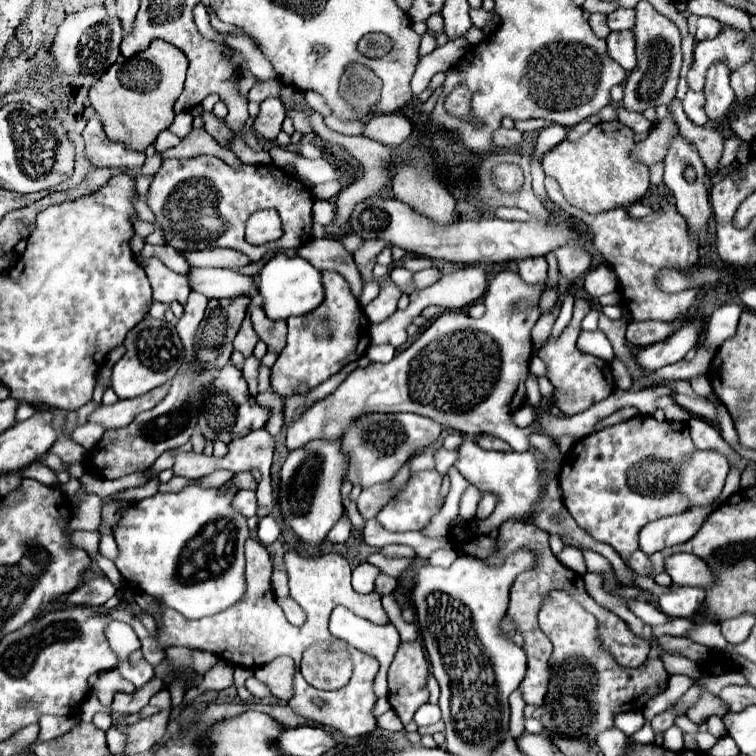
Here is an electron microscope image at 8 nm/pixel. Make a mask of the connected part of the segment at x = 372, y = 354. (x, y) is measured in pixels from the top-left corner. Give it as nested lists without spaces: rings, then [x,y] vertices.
[[[383,344],[383,346],[369,346],[367,348],[367,354],[365,354],[371,362],[389,362],[393,356],[395,356],[395,348],[389,346],[389,344]]]

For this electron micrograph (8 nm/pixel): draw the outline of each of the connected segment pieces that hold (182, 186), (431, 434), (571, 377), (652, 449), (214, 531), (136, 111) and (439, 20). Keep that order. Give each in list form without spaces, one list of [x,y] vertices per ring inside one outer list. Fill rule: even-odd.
[[[197,156],[197,158],[169,158],[163,160],[159,172],[155,174],[147,204],[153,210],[157,222],[169,238],[173,248],[209,248],[223,246],[233,248],[257,262],[271,248],[299,248],[311,240],[311,206],[313,192],[295,174],[277,168],[273,164],[241,164],[233,168],[217,156]],[[275,208],[283,222],[283,236],[275,242],[253,246],[245,242],[245,222],[257,210]]]
[[[369,414],[361,416],[349,432],[343,434],[343,452],[349,458],[345,480],[363,488],[391,480],[395,472],[419,450],[433,444],[441,434],[439,422],[419,414]]]
[[[575,300],[575,308],[573,308],[573,318],[569,322],[569,326],[561,332],[561,336],[553,342],[549,342],[547,346],[543,346],[537,356],[545,362],[547,366],[547,378],[549,382],[555,386],[555,406],[559,408],[559,412],[563,416],[573,416],[573,414],[579,414],[583,410],[587,410],[591,404],[595,402],[601,402],[605,400],[615,384],[613,384],[613,378],[611,378],[611,368],[609,368],[609,362],[605,360],[599,360],[595,356],[589,356],[589,354],[583,354],[575,348],[575,340],[581,332],[581,320],[583,316],[591,310],[591,304],[587,300]]]
[[[635,416],[621,424],[603,428],[581,438],[563,458],[563,468],[559,472],[559,484],[563,488],[563,504],[575,522],[587,530],[593,538],[615,546],[621,558],[627,558],[639,548],[639,530],[657,518],[681,514],[693,506],[709,506],[721,494],[729,472],[729,462],[725,456],[715,452],[699,452],[689,436],[689,426],[685,422],[657,422],[653,416]],[[689,456],[691,472],[683,478],[683,458]]]
[[[229,482],[221,488],[201,488],[193,484],[181,492],[159,492],[151,498],[129,504],[119,522],[113,526],[113,536],[119,548],[119,554],[113,562],[125,582],[139,592],[163,600],[165,606],[181,612],[185,618],[213,616],[237,604],[245,594],[243,544],[249,538],[249,528],[245,516],[233,512],[231,500],[235,490],[225,492],[227,486]],[[197,536],[199,544],[189,544]]]
[[[153,40],[133,58],[117,60],[89,90],[89,100],[99,114],[105,134],[131,150],[145,150],[157,134],[173,122],[173,104],[181,94],[187,56],[165,40]]]
[[[439,12],[433,14],[433,16],[429,16],[429,18],[425,20],[425,24],[427,24],[427,32],[437,38],[437,44],[439,44],[439,46],[449,40],[447,34],[445,34],[445,30],[443,30],[443,16],[441,16]]]

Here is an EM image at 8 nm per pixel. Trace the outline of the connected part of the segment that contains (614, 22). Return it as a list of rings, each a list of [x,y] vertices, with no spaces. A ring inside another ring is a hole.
[[[621,6],[615,12],[611,12],[607,18],[609,18],[611,30],[629,30],[635,24],[635,10]]]

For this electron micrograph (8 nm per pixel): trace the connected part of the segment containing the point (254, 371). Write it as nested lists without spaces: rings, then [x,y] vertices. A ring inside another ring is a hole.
[[[249,356],[243,364],[243,370],[241,370],[248,384],[249,392],[254,397],[258,394],[258,368],[259,360],[255,356]]]

